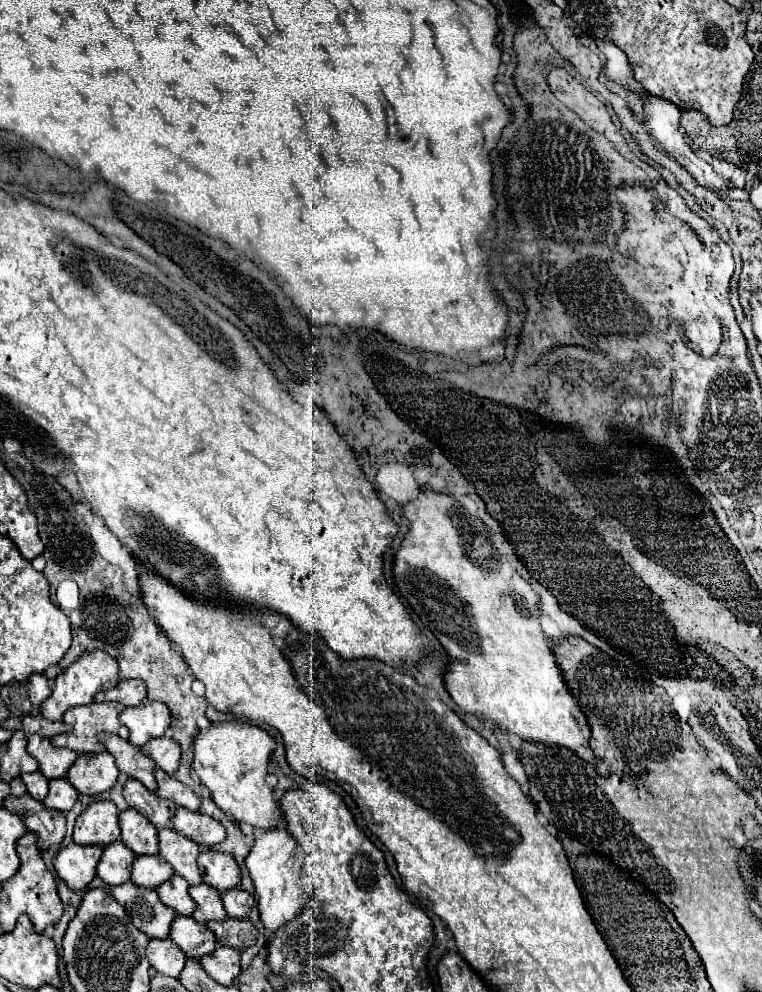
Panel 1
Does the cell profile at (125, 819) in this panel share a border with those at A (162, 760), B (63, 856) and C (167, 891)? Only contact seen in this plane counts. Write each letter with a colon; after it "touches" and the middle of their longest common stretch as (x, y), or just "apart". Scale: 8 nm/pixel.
A: apart
B: apart
C: apart

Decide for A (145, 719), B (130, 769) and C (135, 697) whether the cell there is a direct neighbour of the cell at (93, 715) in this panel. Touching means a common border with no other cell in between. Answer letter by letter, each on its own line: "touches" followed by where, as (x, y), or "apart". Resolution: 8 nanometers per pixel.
A: touches (124, 724)
B: touches (118, 736)
C: touches (111, 700)

